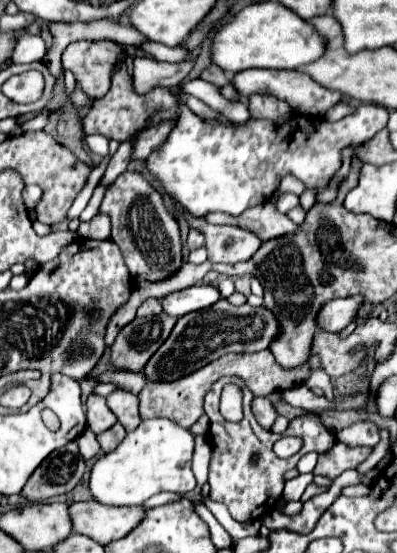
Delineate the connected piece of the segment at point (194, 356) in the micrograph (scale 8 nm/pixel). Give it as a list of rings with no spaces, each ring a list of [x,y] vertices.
[[[220,299],[210,305],[210,309],[200,309],[178,319],[170,337],[146,363],[144,375],[148,381],[176,381],[178,377],[186,377],[226,353],[256,353],[268,349],[274,337],[278,337],[278,321],[274,321],[274,313],[270,313],[270,309],[264,305],[234,307],[226,299]]]

